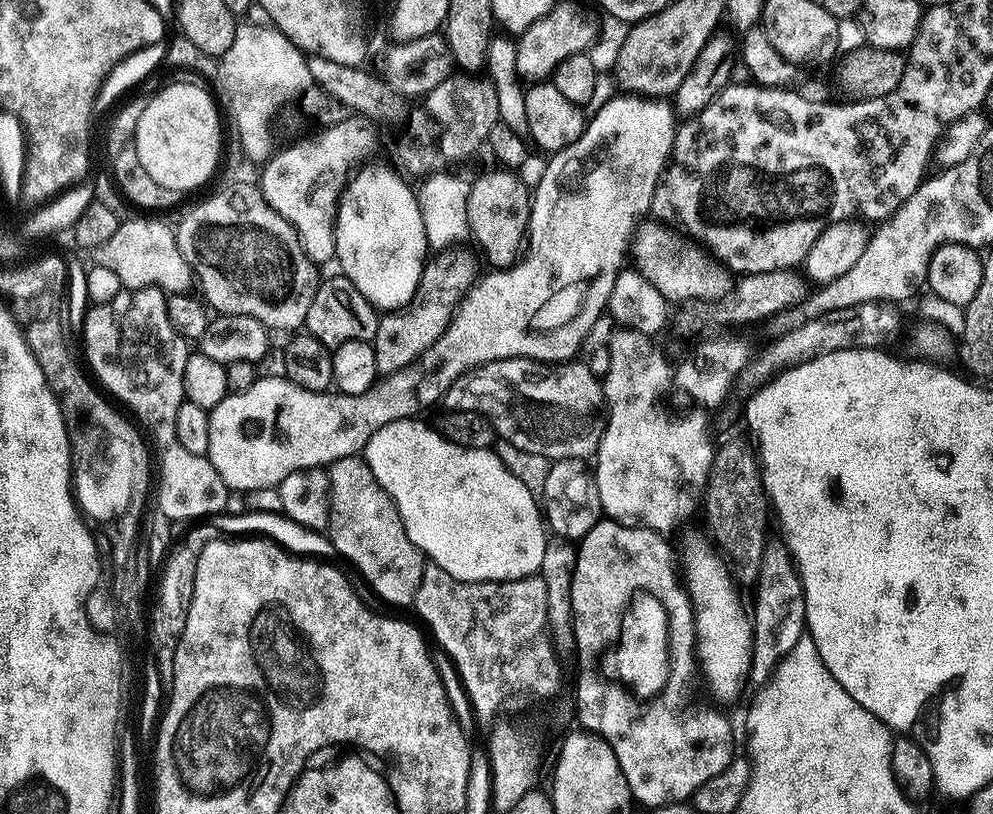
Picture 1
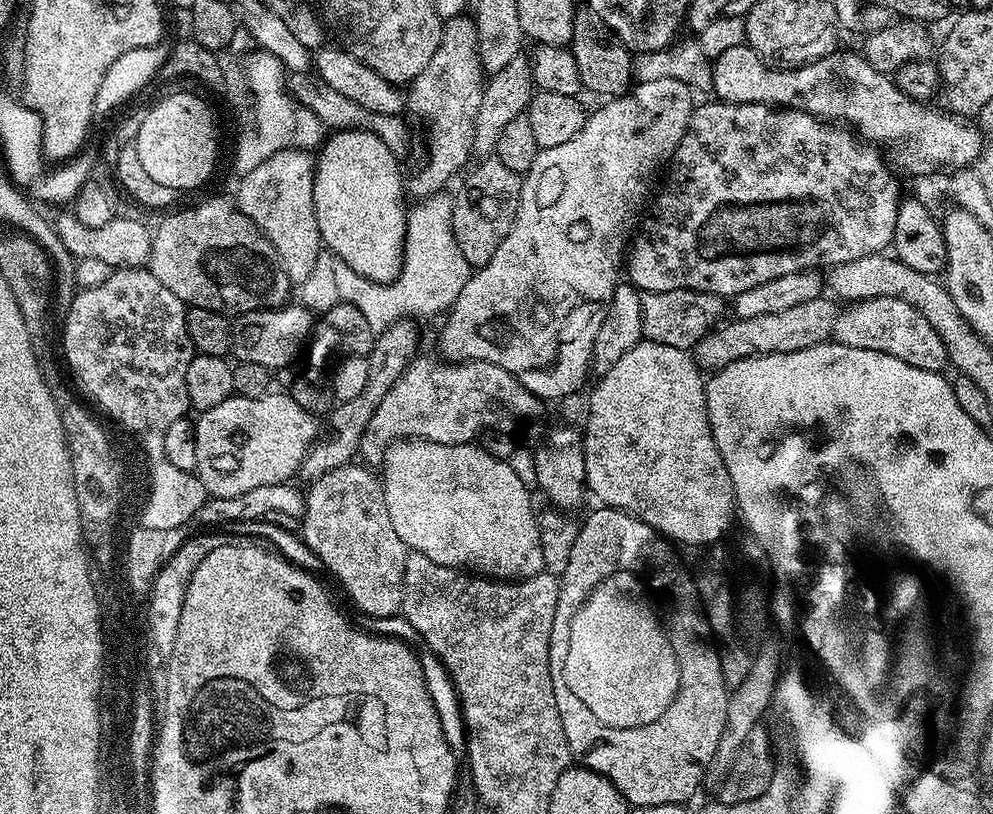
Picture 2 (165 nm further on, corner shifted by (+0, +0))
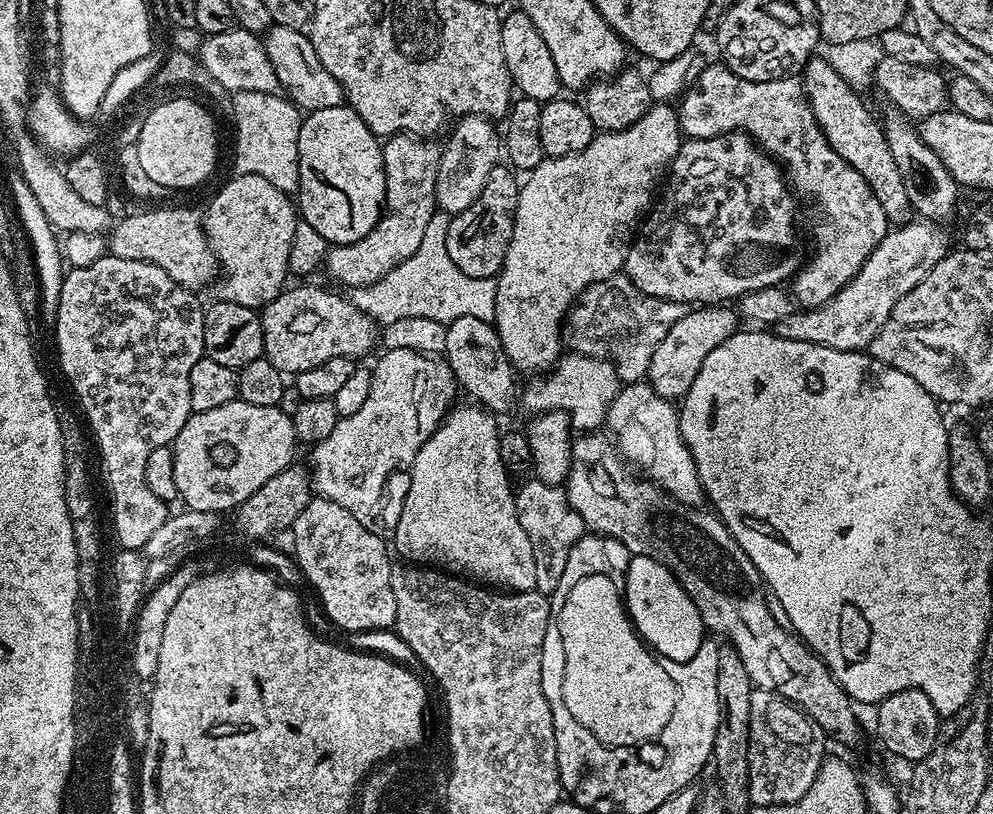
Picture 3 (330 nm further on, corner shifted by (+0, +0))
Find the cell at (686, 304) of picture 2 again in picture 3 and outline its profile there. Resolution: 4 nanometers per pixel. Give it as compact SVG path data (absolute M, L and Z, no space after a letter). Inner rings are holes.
M617 274L606 278L602 282L594 282L583 292L572 305L572 311L566 317L566 344L573 353L580 353L582 356L607 357L616 367L619 379L625 385L643 381L650 370L650 362L654 358L654 350L662 343L662 338L690 310L689 305L670 302L662 298L647 296L640 292L630 282L630 278L623 274Z

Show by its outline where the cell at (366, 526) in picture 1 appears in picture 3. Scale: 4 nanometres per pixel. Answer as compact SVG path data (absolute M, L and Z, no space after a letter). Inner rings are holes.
M313 498L308 501L306 510L298 514L292 523L290 534L296 543L295 561L300 565L307 587L316 591L324 612L341 628L344 634L354 631L382 631L395 629L396 603L394 590L390 586L393 561L388 560L388 548L372 533L367 524L358 522L350 510L346 510L333 500Z

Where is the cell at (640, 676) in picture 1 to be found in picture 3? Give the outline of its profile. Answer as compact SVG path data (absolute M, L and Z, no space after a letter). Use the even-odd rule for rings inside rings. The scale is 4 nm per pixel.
M591 575L587 578L582 578L581 581L570 590L567 595L566 603L562 606L562 613L559 615L559 629L562 635L562 642L566 655L566 702L570 706L570 710L578 716L578 720L582 720L584 724L588 724L600 738L614 742L614 744L628 744L634 740L648 740L651 735L656 735L661 732L661 727L664 722L670 720L670 715L674 712L674 703L677 701L676 683L670 674L666 673L663 663L647 648L644 640L640 638L636 631L625 606L625 601L621 589L618 584L612 580L611 575Z

